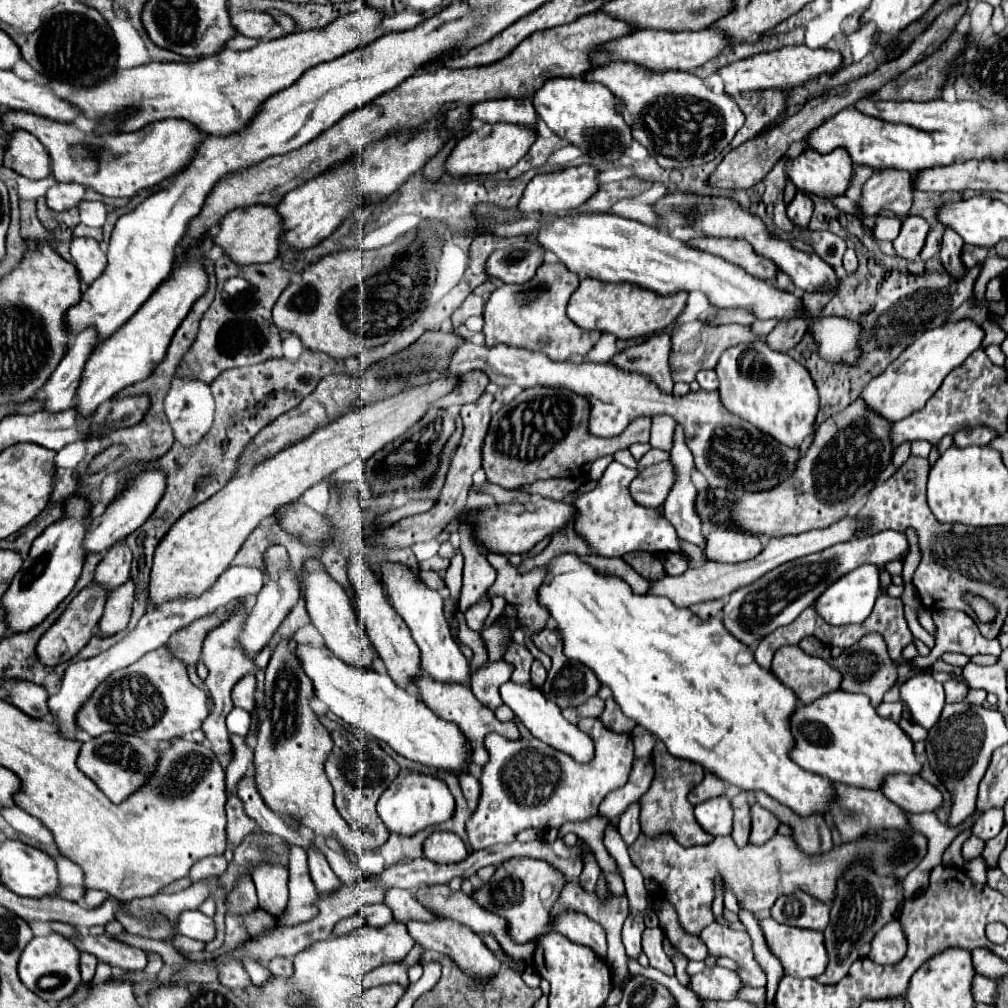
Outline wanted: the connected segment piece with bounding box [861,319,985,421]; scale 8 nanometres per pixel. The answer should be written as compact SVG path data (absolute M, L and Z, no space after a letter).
M959 319L959 321L947 321L935 329L925 331L893 365L881 373L881 377L875 377L861 397L871 409L877 409L883 417L889 417L889 421L899 421L915 413L917 409L923 409L927 399L939 389L941 381L957 367L969 353L977 351L981 347L981 341L985 337L985 331L979 323L973 319Z

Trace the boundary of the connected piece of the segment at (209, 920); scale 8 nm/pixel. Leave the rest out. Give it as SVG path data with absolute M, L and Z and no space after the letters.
M199 909L181 913L181 917L177 921L177 931L181 931L185 937L191 937L191 939L201 941L201 943L213 941L215 939L215 933L217 933L213 917L203 915Z

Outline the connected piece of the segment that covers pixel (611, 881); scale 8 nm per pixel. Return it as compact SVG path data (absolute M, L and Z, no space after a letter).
M603 871L603 877L605 877L607 885L611 887L611 891L615 891L615 895L621 895L621 893L625 893L623 879L621 879L617 873L605 873L605 871Z

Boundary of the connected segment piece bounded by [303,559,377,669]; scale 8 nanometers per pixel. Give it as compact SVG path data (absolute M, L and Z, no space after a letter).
M309 559L305 563L305 601L307 601L307 611L311 617L311 623L319 629L319 633L325 639L327 649L339 657L343 663L351 665L351 667L359 667L359 669L373 669L373 663L377 659L377 653L371 645L371 641L367 639L363 627L361 627L361 619L355 613L349 595L345 593L345 589L341 585L337 585L327 571L323 569L323 565L315 559Z

